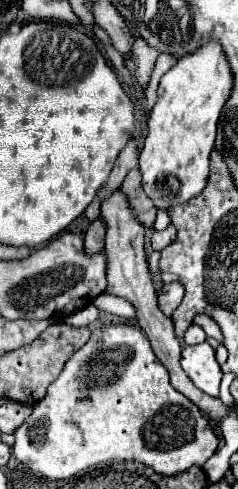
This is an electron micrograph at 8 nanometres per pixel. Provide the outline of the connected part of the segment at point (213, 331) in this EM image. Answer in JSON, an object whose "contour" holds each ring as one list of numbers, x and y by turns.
{"contour":[[206,314,197,315,194,318,193,323,201,326,203,330,205,330,207,337,213,337,217,341,221,341,221,330,217,323,213,319,211,319,211,317,209,317,208,315]]}

